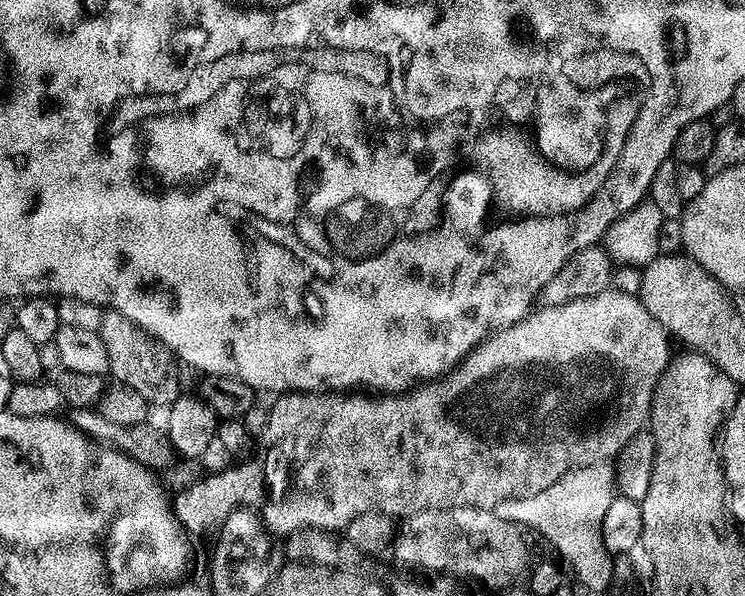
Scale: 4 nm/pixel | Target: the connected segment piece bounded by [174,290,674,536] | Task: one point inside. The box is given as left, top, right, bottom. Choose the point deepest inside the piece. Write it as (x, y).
(569, 386)

